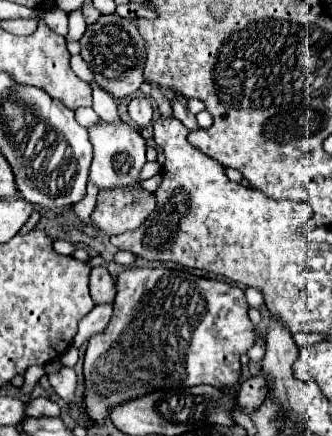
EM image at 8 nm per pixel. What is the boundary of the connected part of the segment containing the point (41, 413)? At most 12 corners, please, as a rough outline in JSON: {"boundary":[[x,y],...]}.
{"boundary":[[37,397],[27,403],[29,417],[57,417],[59,405]]}

